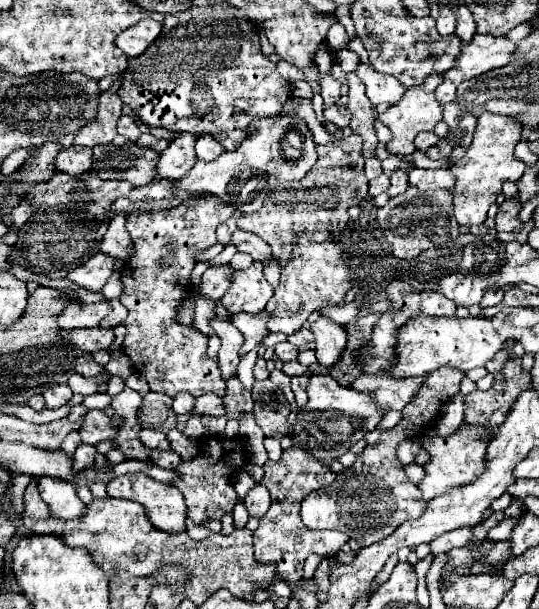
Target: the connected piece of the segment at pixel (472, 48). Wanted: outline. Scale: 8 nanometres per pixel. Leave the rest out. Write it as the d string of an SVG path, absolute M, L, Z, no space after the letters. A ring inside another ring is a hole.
M475 33L469 43L463 45L455 65L443 73L443 83L437 87L437 101L441 105L455 99L455 89L459 83L479 77L485 71L503 67L511 61L515 45L507 43L503 37L479 35Z

